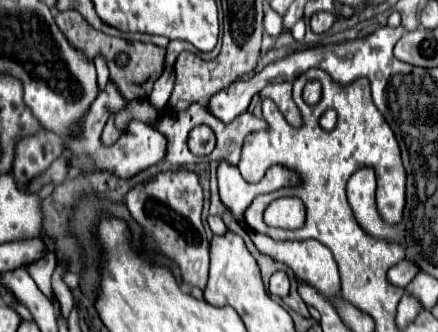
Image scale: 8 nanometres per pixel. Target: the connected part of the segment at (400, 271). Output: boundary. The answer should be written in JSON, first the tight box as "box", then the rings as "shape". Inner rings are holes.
{"box":[387,259,419,289],"shape":[[[405,259],[405,261],[399,261],[397,265],[393,265],[393,267],[387,271],[387,277],[389,277],[389,281],[391,281],[393,285],[405,289],[405,287],[409,285],[409,281],[413,281],[413,277],[415,277],[417,273],[419,273],[417,265],[415,265],[413,261]]]}

